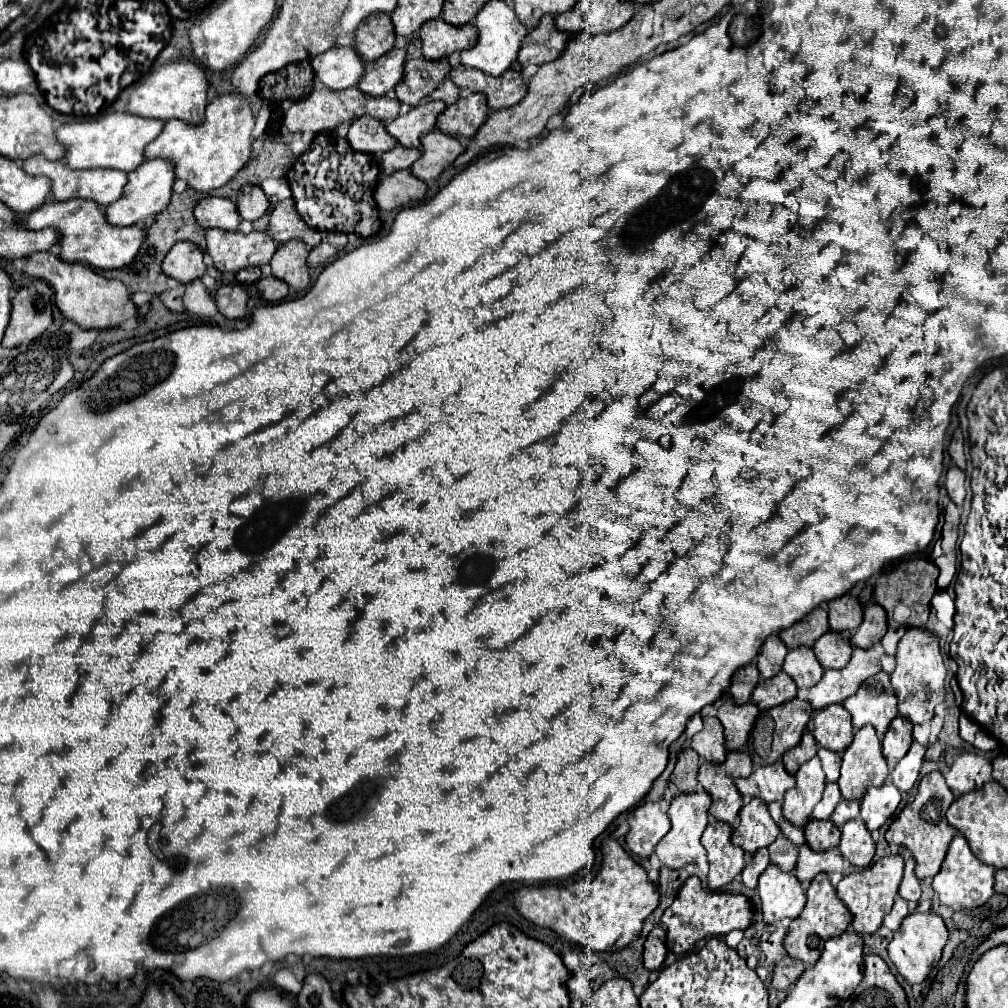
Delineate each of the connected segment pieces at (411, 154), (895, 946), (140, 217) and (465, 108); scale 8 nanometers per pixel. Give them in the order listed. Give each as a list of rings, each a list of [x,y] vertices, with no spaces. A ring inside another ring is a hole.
[[[397,146],[391,152],[385,152],[381,156],[381,174],[383,176],[391,176],[399,170],[411,168],[413,162],[421,156],[421,150],[417,148],[405,148],[405,146]]]
[[[935,912],[909,914],[901,922],[899,930],[893,934],[893,940],[889,942],[887,950],[889,950],[889,958],[895,964],[897,972],[909,984],[917,984],[917,982],[923,982],[929,976],[935,962],[939,962],[945,942],[947,942],[947,926],[943,924],[943,918],[939,914],[935,914]]]
[[[147,160],[143,162],[135,172],[129,174],[129,180],[125,184],[125,192],[119,200],[109,204],[105,208],[105,218],[113,226],[135,226],[143,224],[161,210],[167,208],[171,200],[171,186],[175,182],[175,174],[171,168],[171,162],[167,160]]]
[[[477,92],[463,94],[455,104],[451,104],[437,118],[437,128],[453,138],[469,140],[477,134],[487,114],[489,114],[489,108],[483,94],[477,94]]]

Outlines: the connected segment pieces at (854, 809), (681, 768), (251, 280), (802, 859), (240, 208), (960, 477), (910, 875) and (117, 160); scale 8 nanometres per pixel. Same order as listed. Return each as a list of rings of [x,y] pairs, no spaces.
[[[841,800],[839,806],[835,808],[835,812],[831,814],[831,820],[839,828],[843,828],[845,822],[849,822],[849,820],[853,820],[853,818],[859,816],[859,804],[861,804],[859,800]]]
[[[685,748],[677,756],[675,770],[671,774],[671,782],[681,792],[695,792],[697,790],[697,770],[699,770],[699,756],[691,748]]]
[[[257,266],[243,268],[243,270],[239,270],[239,272],[235,274],[235,280],[237,280],[239,284],[243,284],[243,286],[251,286],[251,284],[255,284],[259,278],[261,278],[261,270],[259,270]]]
[[[807,844],[799,846],[799,860],[795,866],[795,876],[803,884],[803,888],[807,888],[819,872],[831,874],[831,872],[841,872],[841,870],[843,870],[843,858],[839,852],[835,850],[813,852]]]
[[[247,184],[237,194],[237,212],[243,220],[259,220],[269,210],[269,198],[259,186]]]
[[[951,466],[947,470],[947,480],[945,480],[947,492],[951,496],[951,500],[961,508],[963,498],[965,498],[965,472],[957,466]]]
[[[913,858],[905,860],[905,874],[903,874],[903,880],[899,886],[899,896],[909,902],[917,902],[921,896],[921,886],[915,876],[915,860]]]
[[[113,112],[83,122],[69,122],[57,130],[57,140],[65,148],[65,164],[69,168],[117,168],[123,172],[135,170],[143,162],[145,146],[159,136],[161,120],[147,120],[125,112]]]

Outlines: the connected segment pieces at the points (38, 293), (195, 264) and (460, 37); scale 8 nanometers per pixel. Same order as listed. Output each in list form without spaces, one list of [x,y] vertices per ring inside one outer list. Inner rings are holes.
[[[33,280],[29,286],[17,290],[13,298],[13,310],[11,310],[11,322],[5,330],[5,338],[1,342],[3,348],[17,348],[19,344],[27,344],[47,330],[47,326],[53,322],[53,292],[47,282]]]
[[[177,242],[163,258],[163,272],[181,284],[189,284],[205,274],[203,252],[191,242]]]
[[[435,18],[423,24],[419,38],[423,46],[423,56],[427,60],[441,60],[453,52],[463,52],[467,48],[473,48],[477,40],[477,30],[471,24],[455,28],[443,22],[441,18]]]

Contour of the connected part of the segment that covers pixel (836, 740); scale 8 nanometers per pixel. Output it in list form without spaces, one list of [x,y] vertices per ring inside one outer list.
[[[831,704],[825,710],[817,712],[809,724],[809,732],[817,740],[819,746],[833,750],[833,752],[843,752],[851,740],[853,740],[853,726],[851,726],[851,714],[841,706],[841,704]]]

